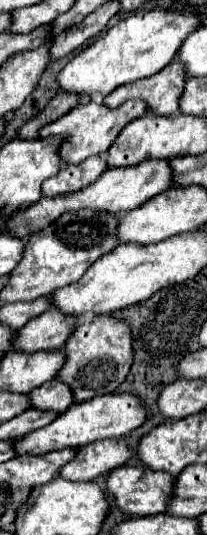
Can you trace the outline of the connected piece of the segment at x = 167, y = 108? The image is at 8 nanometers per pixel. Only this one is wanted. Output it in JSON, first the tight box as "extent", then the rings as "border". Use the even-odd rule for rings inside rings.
{"extent":[104,60,186,116],"border":[[[174,60],[164,70],[150,78],[142,78],[130,84],[124,84],[116,88],[112,94],[106,96],[104,104],[110,108],[116,108],[124,104],[126,100],[144,100],[148,108],[160,116],[176,114],[180,108],[180,96],[186,86],[186,72],[184,64]]]}

